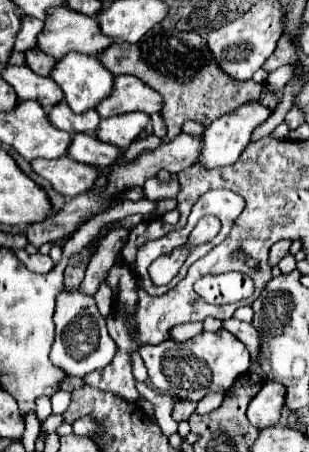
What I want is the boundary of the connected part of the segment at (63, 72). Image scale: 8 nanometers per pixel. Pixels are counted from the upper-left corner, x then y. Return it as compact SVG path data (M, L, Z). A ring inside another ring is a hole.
M66 53L62 59L58 59L50 71L50 79L62 89L64 101L76 113L94 109L98 101L102 101L102 97L110 95L112 81L114 81L112 73L106 73L106 69L102 69L102 63L94 55L82 55L82 53Z

